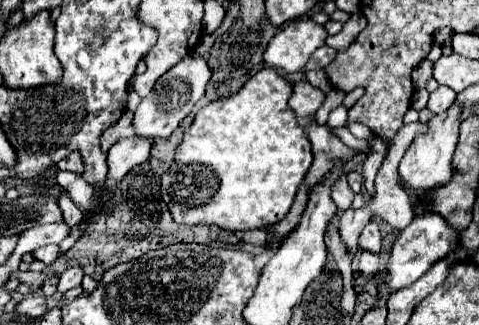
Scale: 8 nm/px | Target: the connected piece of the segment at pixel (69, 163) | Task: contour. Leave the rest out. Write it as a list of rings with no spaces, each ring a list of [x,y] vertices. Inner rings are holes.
[[[69,153],[63,161],[59,161],[57,167],[59,169],[69,169],[73,173],[83,173],[83,161],[81,161],[79,153]]]

